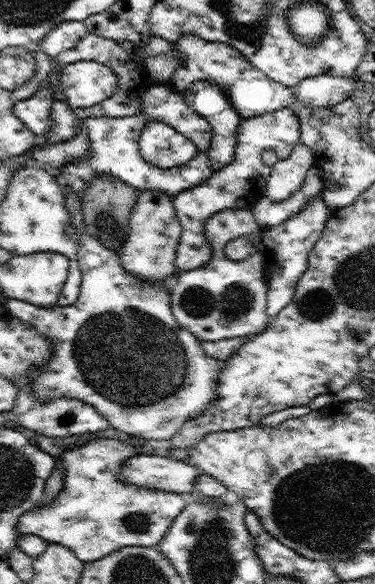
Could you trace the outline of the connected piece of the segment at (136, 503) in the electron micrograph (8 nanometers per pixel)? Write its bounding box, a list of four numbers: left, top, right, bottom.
[17,438,187,562]

